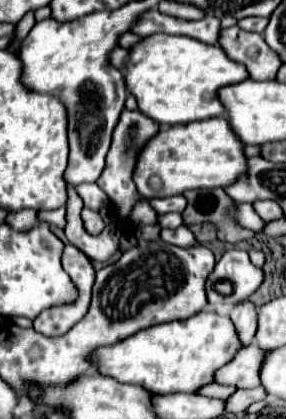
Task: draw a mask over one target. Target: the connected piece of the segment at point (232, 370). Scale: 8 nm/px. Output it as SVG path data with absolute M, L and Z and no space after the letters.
M258 345L244 347L226 369L218 369L218 383L234 385L240 389L262 387L260 371L264 365L264 357L268 351L258 349Z

